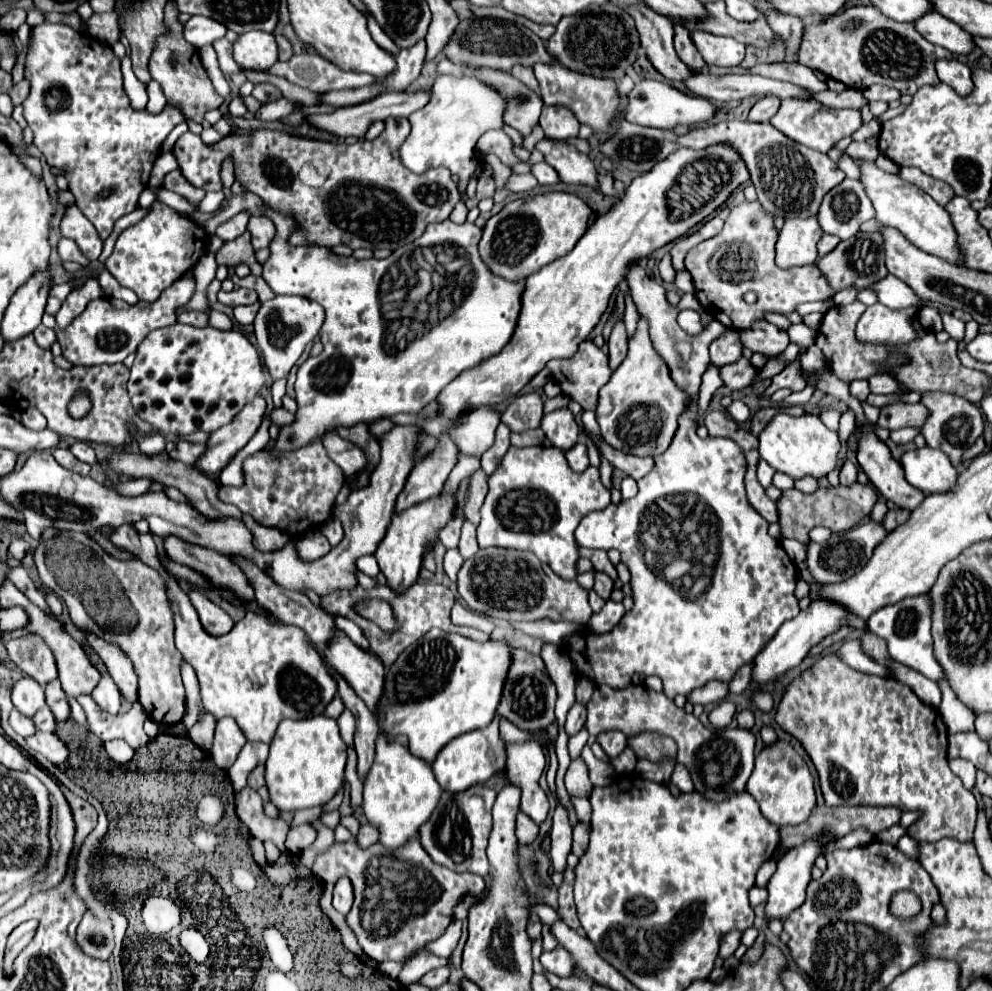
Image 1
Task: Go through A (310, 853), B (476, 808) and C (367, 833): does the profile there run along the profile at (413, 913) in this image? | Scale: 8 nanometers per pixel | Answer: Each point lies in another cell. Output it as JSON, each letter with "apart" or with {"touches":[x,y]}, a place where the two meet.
{"A":{"touches":[319,854]},"B":{"touches":[445,866]},"C":{"touches":[363,846]}}

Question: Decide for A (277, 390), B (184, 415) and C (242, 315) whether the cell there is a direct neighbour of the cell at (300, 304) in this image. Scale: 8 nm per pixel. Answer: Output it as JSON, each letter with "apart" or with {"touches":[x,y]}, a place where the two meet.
{"A":{"touches":[278,379]},"B":{"touches":[262,363]},"C":{"touches":[256,313]}}

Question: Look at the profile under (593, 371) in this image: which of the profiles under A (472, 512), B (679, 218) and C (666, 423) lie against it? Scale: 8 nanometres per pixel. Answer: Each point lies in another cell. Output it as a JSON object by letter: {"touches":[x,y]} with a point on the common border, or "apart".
{"A":"apart","B":{"touches":[568,357]},"C":{"touches":[600,389]}}

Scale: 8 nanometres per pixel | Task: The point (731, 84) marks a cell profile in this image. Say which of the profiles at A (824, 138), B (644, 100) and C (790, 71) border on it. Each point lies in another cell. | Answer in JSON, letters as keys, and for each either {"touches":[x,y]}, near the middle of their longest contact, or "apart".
{"A":{"touches":[796,97]},"B":{"touches":[694,94]},"C":{"touches":[779,79]}}

